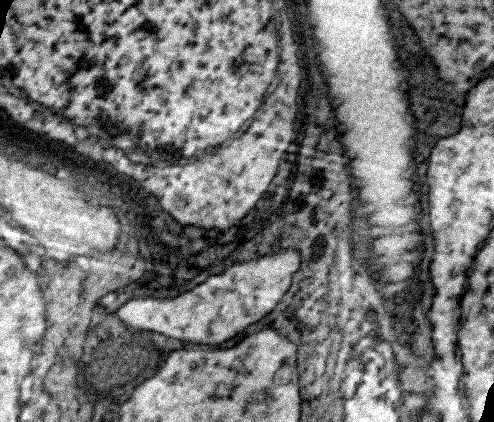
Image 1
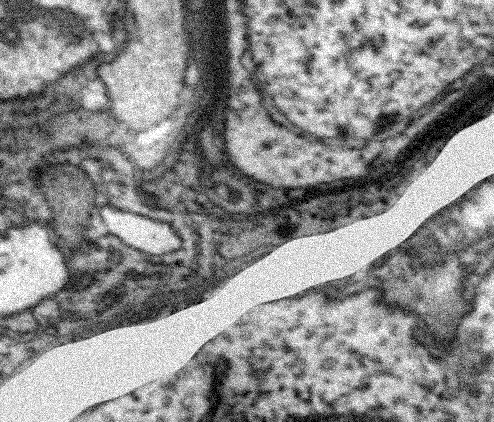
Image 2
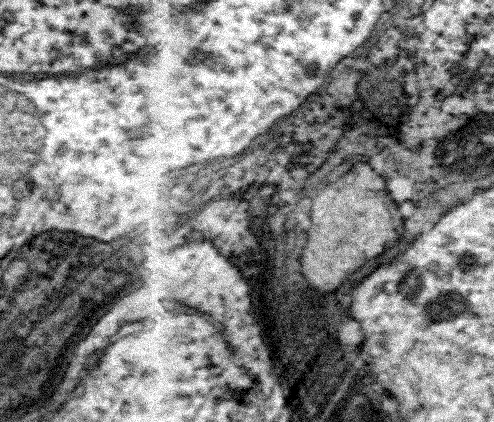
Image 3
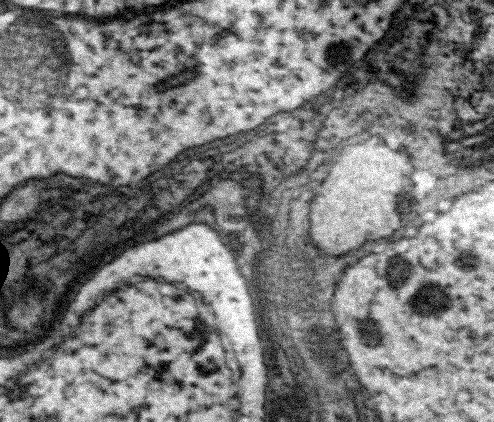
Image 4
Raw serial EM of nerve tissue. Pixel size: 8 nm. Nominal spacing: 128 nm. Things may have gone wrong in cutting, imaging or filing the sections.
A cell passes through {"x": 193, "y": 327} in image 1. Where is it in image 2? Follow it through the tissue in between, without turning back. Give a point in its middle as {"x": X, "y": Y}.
{"x": 150, "y": 237}

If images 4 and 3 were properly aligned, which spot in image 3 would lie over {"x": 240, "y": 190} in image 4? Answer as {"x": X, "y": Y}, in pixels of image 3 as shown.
{"x": 230, "y": 215}

